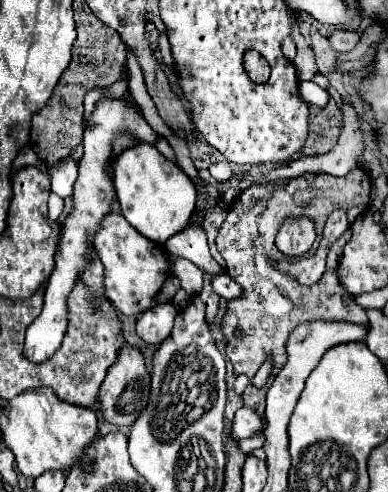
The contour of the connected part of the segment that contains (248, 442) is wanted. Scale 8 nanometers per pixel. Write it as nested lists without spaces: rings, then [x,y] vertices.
[[[258,433],[251,438],[241,439],[238,441],[239,447],[243,453],[249,454],[255,449],[261,448],[264,445],[265,436],[263,433]]]

